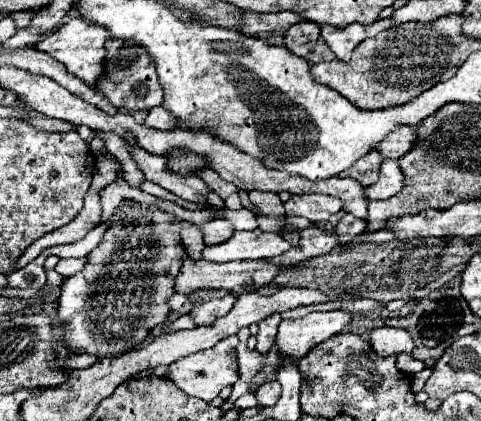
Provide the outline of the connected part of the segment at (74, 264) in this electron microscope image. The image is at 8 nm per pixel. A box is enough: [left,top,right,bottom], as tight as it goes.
[55,258,85,276]

